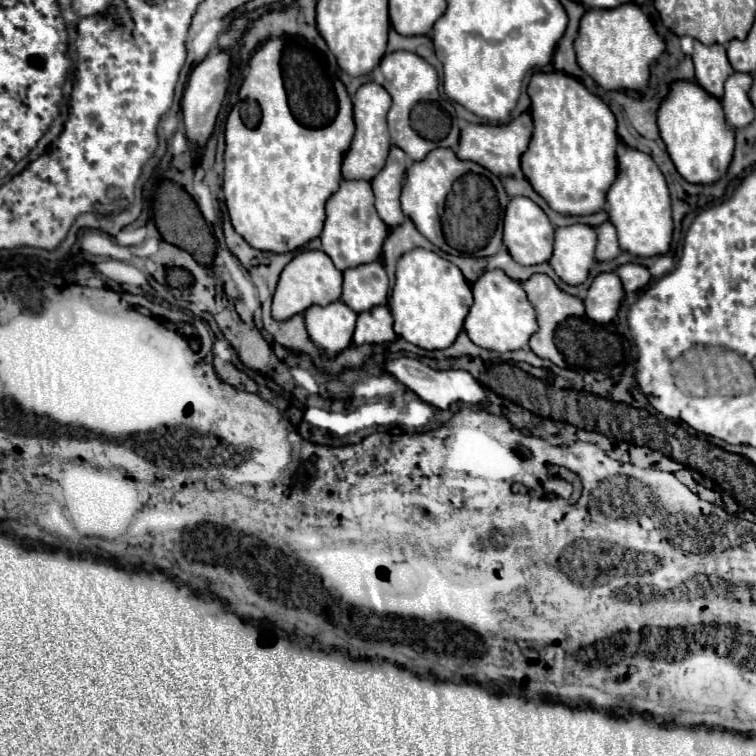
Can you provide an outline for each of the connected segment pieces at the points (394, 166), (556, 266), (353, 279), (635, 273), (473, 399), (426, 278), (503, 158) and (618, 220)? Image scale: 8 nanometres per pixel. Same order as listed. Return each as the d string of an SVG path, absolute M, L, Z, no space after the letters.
M391 144L385 168L371 180L373 192L375 192L375 208L381 216L381 220L389 226L395 228L405 220L399 204L401 196L401 184L405 178L405 168L407 168L407 156L401 148Z
M571 224L557 228L553 256L549 264L567 284L581 284L587 280L589 268L595 262L595 244L595 228L587 224Z
M379 260L359 264L343 272L341 300L355 312L365 312L377 304L387 304L387 292L389 280Z
M633 262L619 266L615 272L617 272L617 276L621 278L625 292L629 292L629 294L641 290L641 288L647 286L649 280L651 280L649 270L647 270L645 266L641 266L641 264L633 264Z
M397 358L397 360L387 360L383 364L383 370L391 376L395 376L405 388L409 388L411 392L415 392L423 402L447 410L453 404L479 404L485 400L487 392L483 388L483 384L479 384L469 372L463 370L433 370L429 366L425 366L423 362L419 362L417 358Z
M413 248L399 258L395 286L389 298L389 310L395 318L397 336L425 350L449 348L461 332L471 304L471 286L453 262L443 260L425 248Z
M523 112L515 120L511 120L505 126L483 126L483 124L469 124L459 138L457 156L461 160L473 160L485 168L489 168L495 176L513 176L521 170L519 158L527 150L527 144L531 140L533 124L529 112Z
M627 144L617 146L617 178L607 192L607 214L617 228L621 250L635 256L667 254L673 234L671 200L665 178L653 158Z

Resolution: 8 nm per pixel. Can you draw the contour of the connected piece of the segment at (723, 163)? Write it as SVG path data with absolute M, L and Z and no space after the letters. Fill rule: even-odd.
M677 80L657 110L657 124L667 152L679 174L693 184L715 182L729 166L735 148L735 134L727 126L719 98L705 92L695 80Z

